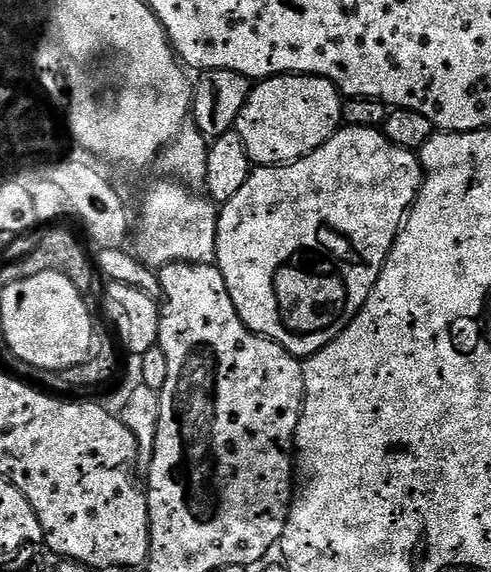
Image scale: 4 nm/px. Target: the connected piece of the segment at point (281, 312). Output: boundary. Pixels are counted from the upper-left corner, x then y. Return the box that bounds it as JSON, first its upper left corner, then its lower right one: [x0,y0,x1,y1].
[214,126,422,361]

